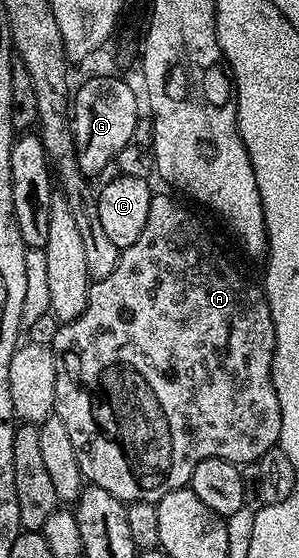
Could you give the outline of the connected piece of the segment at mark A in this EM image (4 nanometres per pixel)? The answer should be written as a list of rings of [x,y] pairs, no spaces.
[[[159,192],[152,193],[151,211],[145,224],[145,232],[141,232],[137,244],[128,246],[120,253],[119,263],[112,274],[92,281],[85,312],[81,312],[79,318],[60,325],[53,347],[57,364],[54,417],[65,423],[65,429],[73,439],[77,464],[81,464],[84,479],[92,486],[105,488],[105,492],[113,492],[113,496],[117,496],[117,500],[125,504],[158,504],[169,492],[184,489],[190,483],[193,468],[197,468],[201,460],[223,458],[226,462],[236,464],[258,463],[259,458],[269,452],[269,448],[279,445],[281,436],[281,404],[277,400],[271,375],[275,355],[275,329],[264,291],[256,283],[255,287],[239,275],[238,268],[215,247],[202,220],[193,211],[186,210],[178,202],[178,197],[175,198]]]

